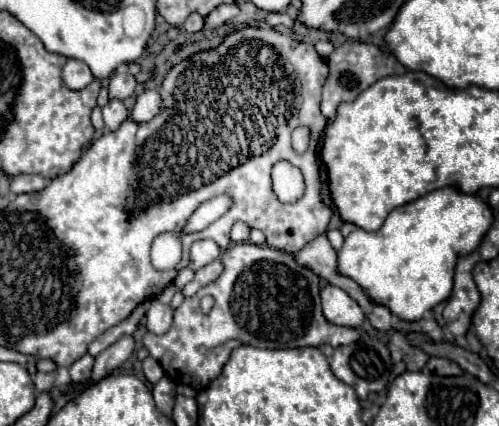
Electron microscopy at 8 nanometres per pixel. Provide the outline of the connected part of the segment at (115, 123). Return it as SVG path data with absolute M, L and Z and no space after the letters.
M110 99L102 107L102 113L104 113L104 123L106 123L108 131L116 131L120 127L120 123L128 119L128 111L120 99Z

